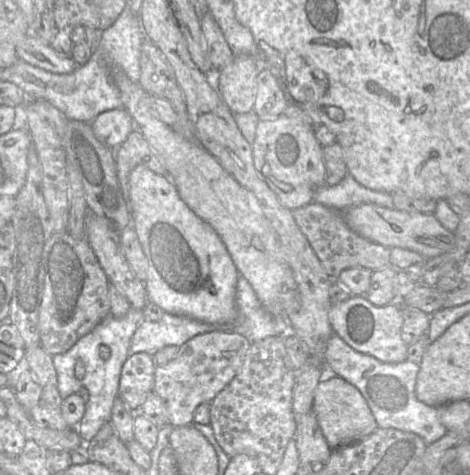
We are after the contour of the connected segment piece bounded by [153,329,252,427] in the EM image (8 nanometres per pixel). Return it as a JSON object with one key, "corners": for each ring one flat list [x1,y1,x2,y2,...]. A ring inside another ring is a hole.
{"corners":[[215,329,191,338,180,346,172,361,157,366,153,392,165,402,169,424,175,427,191,425,195,409,202,403,210,403,235,377,251,345,241,334]]}

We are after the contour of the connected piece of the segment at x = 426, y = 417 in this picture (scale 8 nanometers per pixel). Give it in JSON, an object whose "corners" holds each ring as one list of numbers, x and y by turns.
{"corners":[[333,333,324,354,324,366,355,386,365,398,378,428,394,428,420,436,428,445,447,434,438,407,429,406,417,398,415,387,420,364,411,361,384,363,360,353]]}

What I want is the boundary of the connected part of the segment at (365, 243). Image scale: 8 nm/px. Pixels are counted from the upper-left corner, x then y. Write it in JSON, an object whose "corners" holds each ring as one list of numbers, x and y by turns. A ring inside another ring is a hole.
{"corners":[[312,202,292,211,296,224,332,279,335,280,343,270,348,268,362,267,375,271,390,265,391,249,354,232,346,223,342,210]]}

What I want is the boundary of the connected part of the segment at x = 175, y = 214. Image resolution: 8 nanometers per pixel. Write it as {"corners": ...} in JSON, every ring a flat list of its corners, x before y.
{"corners":[[137,165,129,174,131,226,148,259,144,284,148,301,168,313,183,315,216,326,231,326,238,317,236,284,240,276,225,244,210,224,197,216,181,199,169,177]]}

